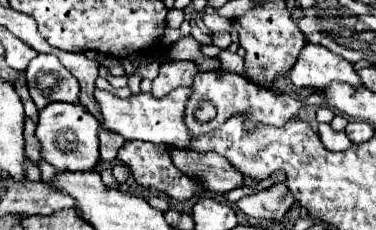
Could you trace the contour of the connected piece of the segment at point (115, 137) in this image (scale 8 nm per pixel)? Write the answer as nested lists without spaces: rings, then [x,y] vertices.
[[[102,129],[100,131],[100,159],[104,163],[112,163],[116,159],[116,153],[122,143],[124,143],[124,139],[118,133]]]

